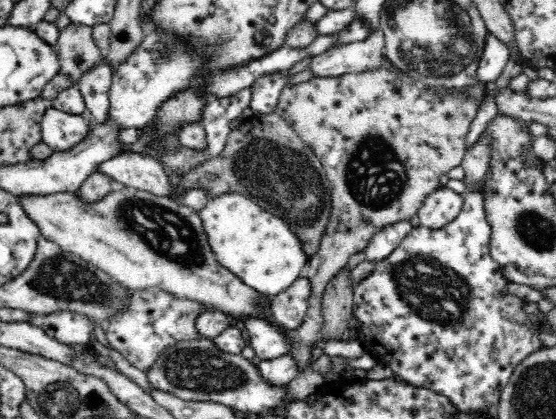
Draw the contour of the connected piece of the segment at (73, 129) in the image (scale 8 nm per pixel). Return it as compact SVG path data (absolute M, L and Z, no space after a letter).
M56 106L45 110L41 128L43 142L55 151L74 148L87 137L89 131L87 121L81 115L67 113Z

